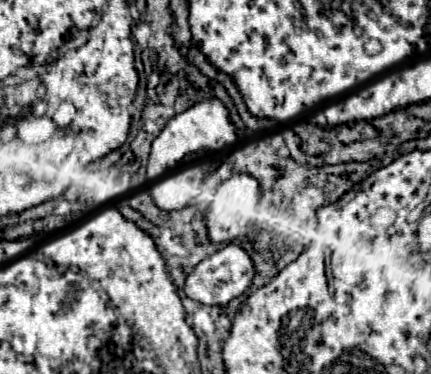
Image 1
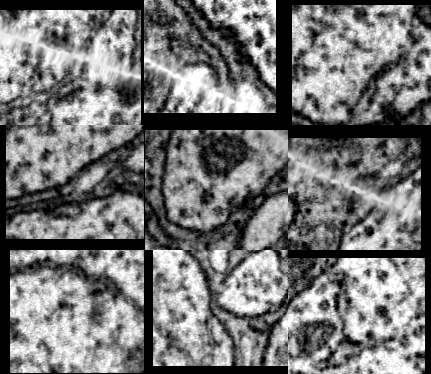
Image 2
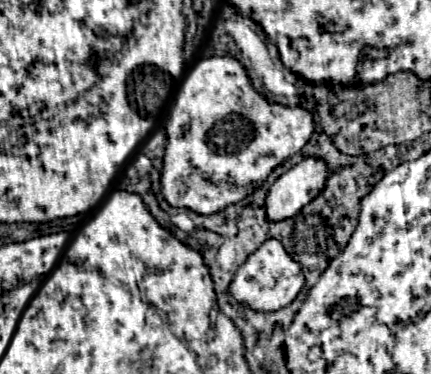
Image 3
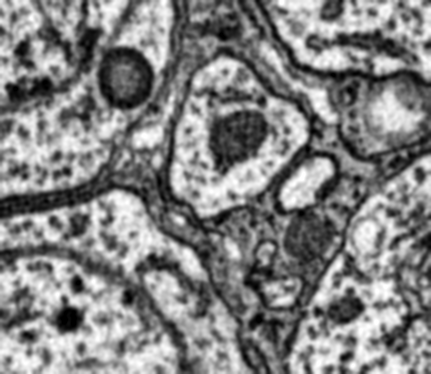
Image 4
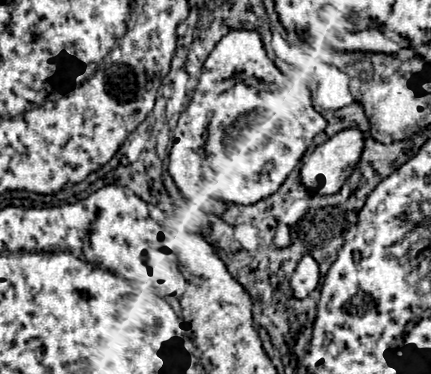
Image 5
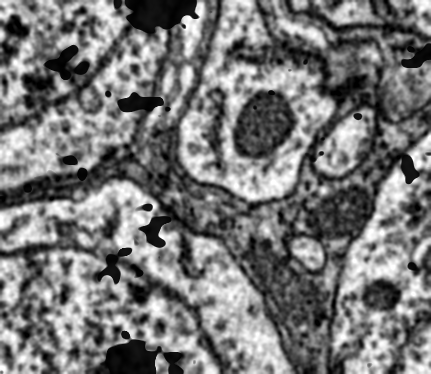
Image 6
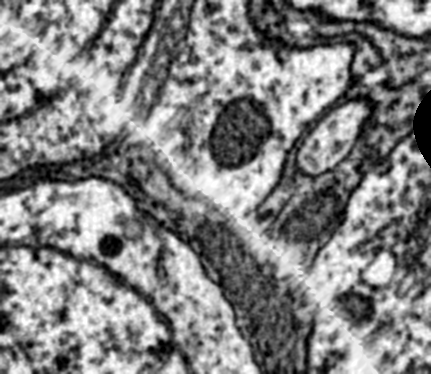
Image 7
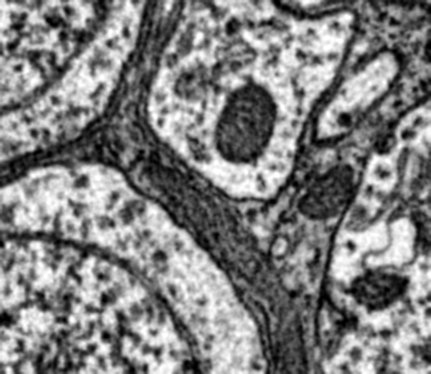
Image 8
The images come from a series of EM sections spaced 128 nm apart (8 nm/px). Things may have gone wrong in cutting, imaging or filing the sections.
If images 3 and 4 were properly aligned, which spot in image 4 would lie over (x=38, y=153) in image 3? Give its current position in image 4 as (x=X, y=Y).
(x=12, y=135)

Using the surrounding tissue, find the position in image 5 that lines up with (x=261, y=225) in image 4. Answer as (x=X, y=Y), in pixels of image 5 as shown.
(x=263, y=221)

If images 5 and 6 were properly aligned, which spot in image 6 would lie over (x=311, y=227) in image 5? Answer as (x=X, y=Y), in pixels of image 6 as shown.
(x=314, y=222)

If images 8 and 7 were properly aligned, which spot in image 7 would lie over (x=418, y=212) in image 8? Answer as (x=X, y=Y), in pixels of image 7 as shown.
(x=413, y=235)

